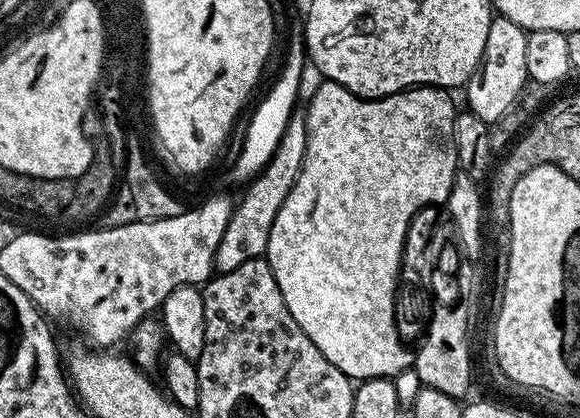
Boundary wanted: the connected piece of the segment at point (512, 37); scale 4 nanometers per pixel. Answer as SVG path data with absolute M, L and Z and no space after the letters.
M499 16L493 17L490 33L486 35L486 48L482 52L482 60L476 71L466 83L468 90L467 109L474 116L482 116L486 123L497 122L518 100L518 92L522 92L525 82L529 81L526 68L526 40L529 31L523 30L514 20L506 20Z

